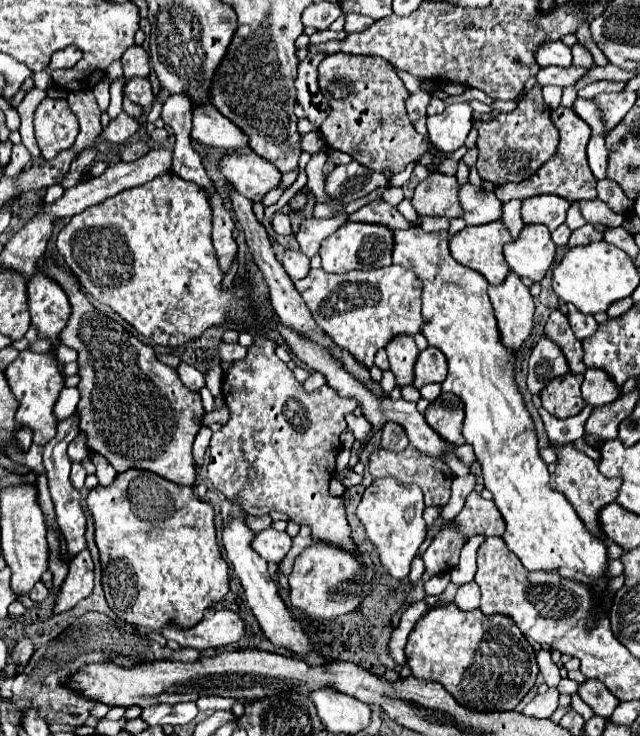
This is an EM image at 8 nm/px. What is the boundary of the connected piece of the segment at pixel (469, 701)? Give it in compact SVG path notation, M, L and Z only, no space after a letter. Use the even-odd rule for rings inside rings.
M453 603L433 607L417 621L409 635L405 657L415 677L423 675L419 679L441 683L457 703L477 711L515 709L533 687L539 673L535 651L527 645L523 633L509 617L487 617L479 609L459 611Z

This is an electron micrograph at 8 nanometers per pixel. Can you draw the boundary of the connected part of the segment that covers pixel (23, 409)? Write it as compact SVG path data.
M31 351L19 353L19 357L5 369L5 379L9 383L11 393L15 395L19 407L15 413L15 421L21 429L33 431L33 443L45 446L49 439L55 435L57 417L53 413L55 401L59 397L59 391L63 389L63 377L59 375L59 369L55 367L55 359L51 359L51 353L37 355Z

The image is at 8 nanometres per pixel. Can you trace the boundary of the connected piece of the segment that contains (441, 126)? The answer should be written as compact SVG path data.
M451 103L441 115L427 117L427 131L431 141L445 153L459 149L473 127L471 115L473 109L469 103Z

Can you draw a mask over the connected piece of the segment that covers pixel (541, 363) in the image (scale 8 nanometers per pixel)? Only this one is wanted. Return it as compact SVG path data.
M541 337L529 357L529 377L527 377L529 391L533 395L539 395L541 389L551 379L563 377L567 373L569 373L569 365L567 365L567 359L563 357L561 349L547 337Z

